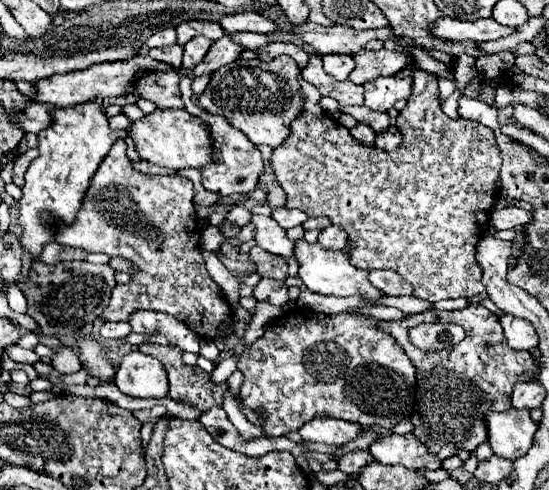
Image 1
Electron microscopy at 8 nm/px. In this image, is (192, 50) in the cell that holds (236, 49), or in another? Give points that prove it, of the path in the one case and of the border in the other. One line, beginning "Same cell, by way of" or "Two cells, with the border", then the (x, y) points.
Two cells, with the border (192, 69), (204, 60), (214, 41)

